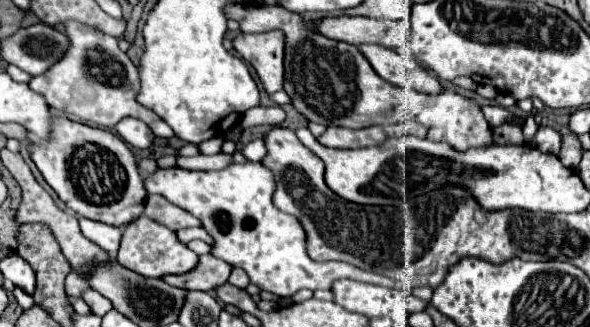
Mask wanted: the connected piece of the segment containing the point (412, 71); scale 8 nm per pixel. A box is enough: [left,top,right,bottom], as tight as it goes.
[359,45,441,93]

